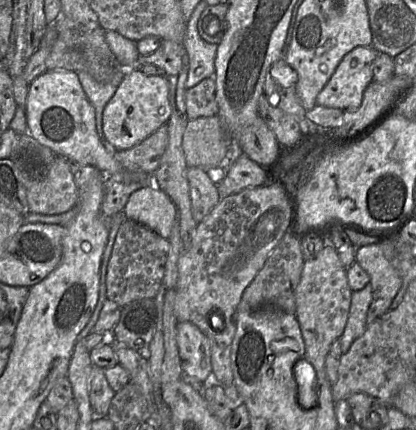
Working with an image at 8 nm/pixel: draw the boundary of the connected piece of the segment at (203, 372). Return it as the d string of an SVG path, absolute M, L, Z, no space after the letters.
M191 322L177 325L181 367L188 382L204 382L212 373L210 339Z

